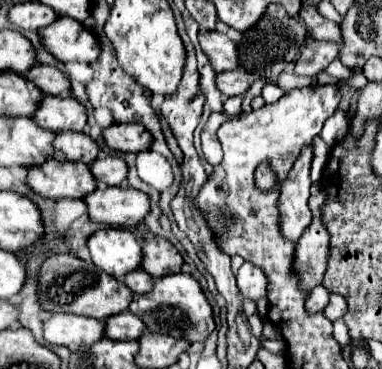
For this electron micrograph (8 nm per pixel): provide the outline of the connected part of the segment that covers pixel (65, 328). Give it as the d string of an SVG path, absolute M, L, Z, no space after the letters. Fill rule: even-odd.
M53 313L43 323L43 337L51 345L79 347L79 345L95 343L99 337L103 337L103 329L105 329L105 321L99 319Z

